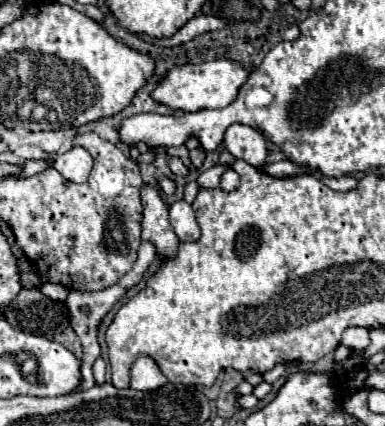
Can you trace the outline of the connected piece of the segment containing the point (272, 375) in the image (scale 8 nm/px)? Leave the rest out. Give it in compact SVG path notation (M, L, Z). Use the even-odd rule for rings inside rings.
M294 361L294 362L283 362L282 364L278 364L272 370L270 370L262 375L263 381L267 382L269 384L274 383L284 374L284 372L288 368L288 366L290 366L292 364L297 364L297 363L298 363L297 361Z

